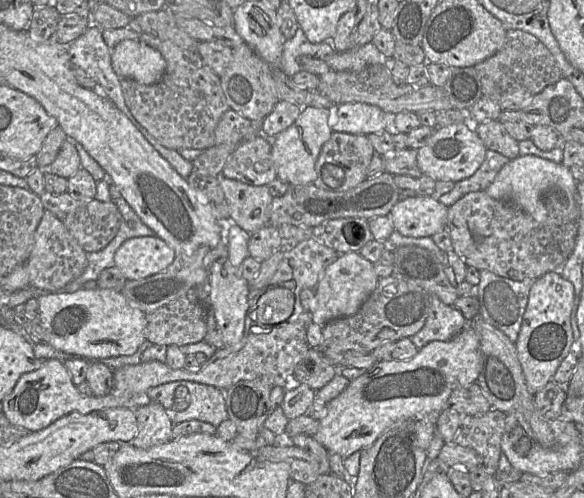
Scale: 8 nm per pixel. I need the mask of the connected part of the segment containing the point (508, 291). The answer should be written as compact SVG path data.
M488 270L480 271L480 282L476 286L476 297L480 305L480 318L502 331L515 344L521 328L528 296L536 279L515 281L501 277Z

